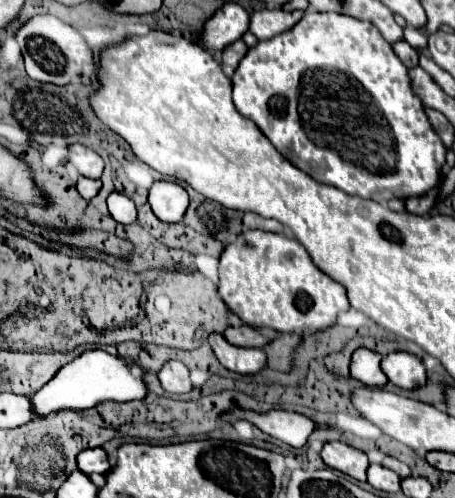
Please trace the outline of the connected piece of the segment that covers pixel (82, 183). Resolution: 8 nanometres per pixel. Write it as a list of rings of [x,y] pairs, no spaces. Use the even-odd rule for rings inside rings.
[[[79,177],[77,181],[77,191],[81,193],[83,199],[93,199],[101,189],[101,181],[99,179],[87,179],[87,177]]]

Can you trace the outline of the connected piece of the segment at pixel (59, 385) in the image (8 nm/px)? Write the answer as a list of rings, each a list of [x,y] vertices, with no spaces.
[[[101,349],[85,351],[81,357],[65,365],[57,371],[57,375],[41,387],[33,397],[35,405],[43,409],[43,413],[53,413],[61,409],[89,409],[103,401],[135,401],[143,399],[147,393],[147,387],[141,377],[135,377],[131,373],[131,367],[125,359],[113,357]]]

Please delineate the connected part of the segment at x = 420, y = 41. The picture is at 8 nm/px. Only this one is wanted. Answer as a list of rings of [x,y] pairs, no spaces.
[[[405,27],[405,41],[413,47],[413,49],[419,49],[419,47],[427,47],[427,35],[417,31],[415,27]]]

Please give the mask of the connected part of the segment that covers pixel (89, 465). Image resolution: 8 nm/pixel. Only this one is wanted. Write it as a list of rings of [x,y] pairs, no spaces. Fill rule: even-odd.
[[[95,447],[95,449],[87,449],[83,453],[79,453],[79,461],[77,461],[79,469],[87,475],[91,473],[109,473],[111,463],[107,461],[107,453],[103,447]]]

